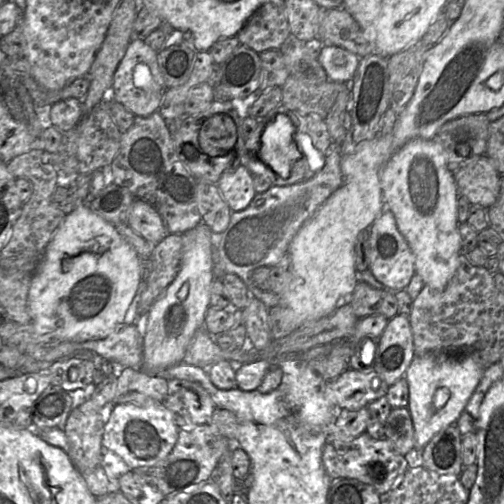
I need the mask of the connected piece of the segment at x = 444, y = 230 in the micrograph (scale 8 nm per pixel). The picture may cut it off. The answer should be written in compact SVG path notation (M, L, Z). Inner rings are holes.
M416 138L402 146L383 167L381 190L414 257L415 271L425 285L443 290L459 266L462 251L457 201L459 191L439 139Z

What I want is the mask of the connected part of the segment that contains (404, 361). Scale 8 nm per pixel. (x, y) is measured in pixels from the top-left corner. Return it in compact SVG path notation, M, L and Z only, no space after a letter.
M398 313L377 339L373 369L391 386L405 374L415 356L409 318Z

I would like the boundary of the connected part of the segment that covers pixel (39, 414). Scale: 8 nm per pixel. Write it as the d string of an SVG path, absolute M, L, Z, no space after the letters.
M49 386L32 407L33 428L41 431L47 428L64 428L71 410L76 404L74 394L58 386Z

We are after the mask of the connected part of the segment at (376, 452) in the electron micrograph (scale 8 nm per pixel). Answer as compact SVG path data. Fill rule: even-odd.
M332 424L327 430L327 437L322 449L322 462L331 479L351 478L371 485L381 496L381 502L382 496L386 496L390 493L409 468L405 456L396 452L390 441L386 439L374 439L366 432L355 438L348 438L342 434L334 424Z

